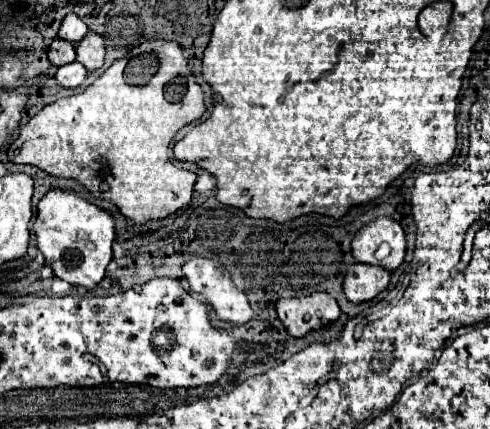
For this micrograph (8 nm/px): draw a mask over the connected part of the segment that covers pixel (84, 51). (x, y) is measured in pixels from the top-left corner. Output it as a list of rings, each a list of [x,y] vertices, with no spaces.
[[[90,32],[86,36],[86,40],[82,40],[82,44],[78,44],[76,60],[80,64],[84,64],[84,68],[88,72],[96,72],[98,68],[102,68],[102,64],[104,64],[104,40],[98,34]]]

